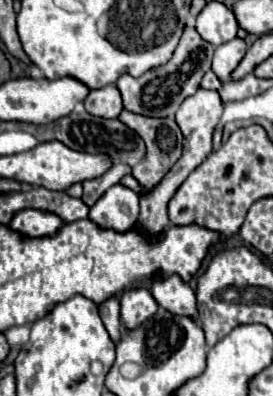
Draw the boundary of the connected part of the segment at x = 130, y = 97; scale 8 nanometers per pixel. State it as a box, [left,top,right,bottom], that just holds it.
[116,26,214,118]

